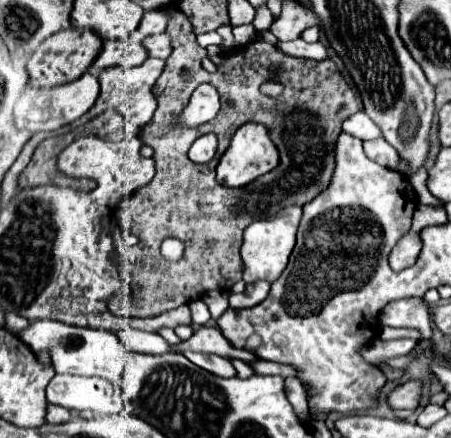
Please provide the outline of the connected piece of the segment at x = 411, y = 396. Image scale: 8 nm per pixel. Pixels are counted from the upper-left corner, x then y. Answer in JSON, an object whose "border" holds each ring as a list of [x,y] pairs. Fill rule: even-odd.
{"border":[[[415,379],[419,385],[413,385],[409,381],[397,385],[389,395],[387,395],[387,405],[391,409],[411,409],[415,411],[419,407],[419,399],[423,395],[423,381],[421,379]]]}

